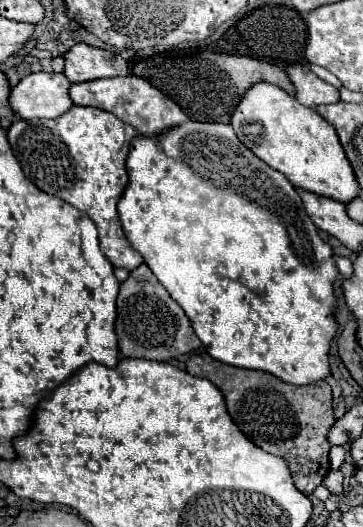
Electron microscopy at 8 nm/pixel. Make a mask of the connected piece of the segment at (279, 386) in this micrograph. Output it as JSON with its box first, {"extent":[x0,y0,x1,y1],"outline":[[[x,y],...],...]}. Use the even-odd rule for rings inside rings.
{"extent":[187,354,333,496],"outline":[[[193,354],[187,360],[187,372],[211,380],[225,396],[227,412],[239,430],[261,450],[283,458],[289,464],[295,488],[311,496],[329,472],[329,442],[327,430],[333,422],[331,386],[317,380],[305,386],[295,386],[261,370],[241,370],[213,360],[209,354]]]}

